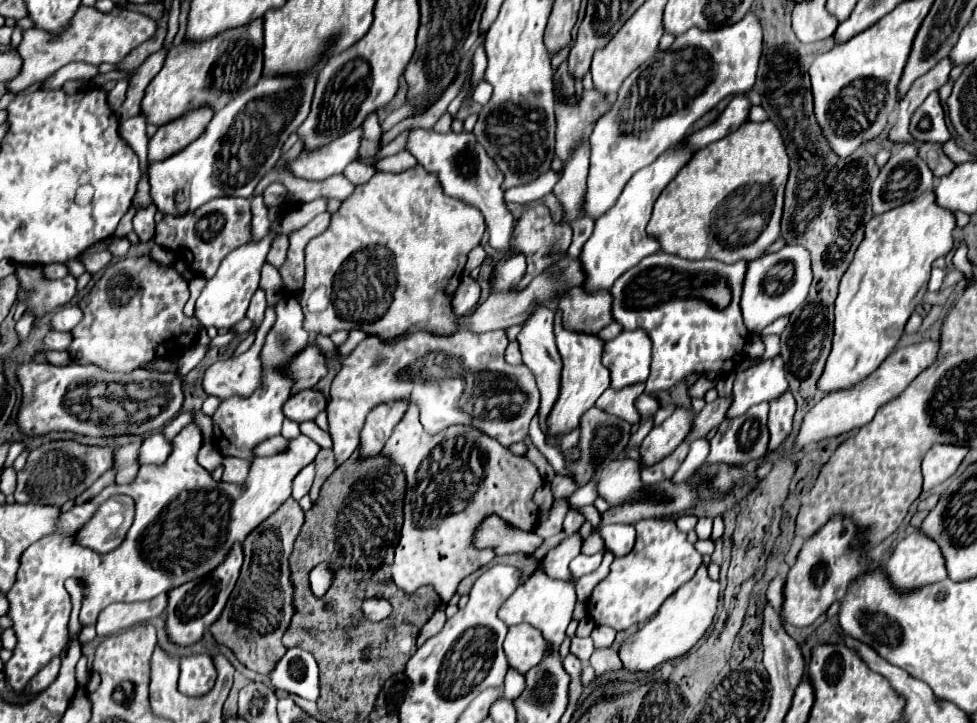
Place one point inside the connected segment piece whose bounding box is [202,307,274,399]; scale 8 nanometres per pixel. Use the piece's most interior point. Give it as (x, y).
(240, 375)

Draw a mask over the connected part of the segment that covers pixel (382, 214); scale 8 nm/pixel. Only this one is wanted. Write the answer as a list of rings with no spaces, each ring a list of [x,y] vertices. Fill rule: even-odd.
[[[416,165],[402,173],[376,173],[342,201],[340,209],[332,215],[330,227],[306,247],[306,277],[304,293],[300,295],[306,329],[322,335],[362,329],[384,341],[416,331],[438,337],[454,335],[458,317],[452,311],[452,297],[462,281],[468,251],[480,243],[484,229],[482,213],[462,199],[446,195],[438,177],[424,171],[424,167]],[[316,287],[326,287],[330,297],[324,311],[312,313],[306,307],[306,299]]]

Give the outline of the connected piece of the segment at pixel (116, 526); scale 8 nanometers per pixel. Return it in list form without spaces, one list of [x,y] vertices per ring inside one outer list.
[[[114,495],[103,503],[96,515],[76,533],[76,543],[96,553],[118,547],[134,521],[135,504],[128,495]]]

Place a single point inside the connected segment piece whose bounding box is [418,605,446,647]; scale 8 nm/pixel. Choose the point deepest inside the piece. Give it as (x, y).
(436, 622)

